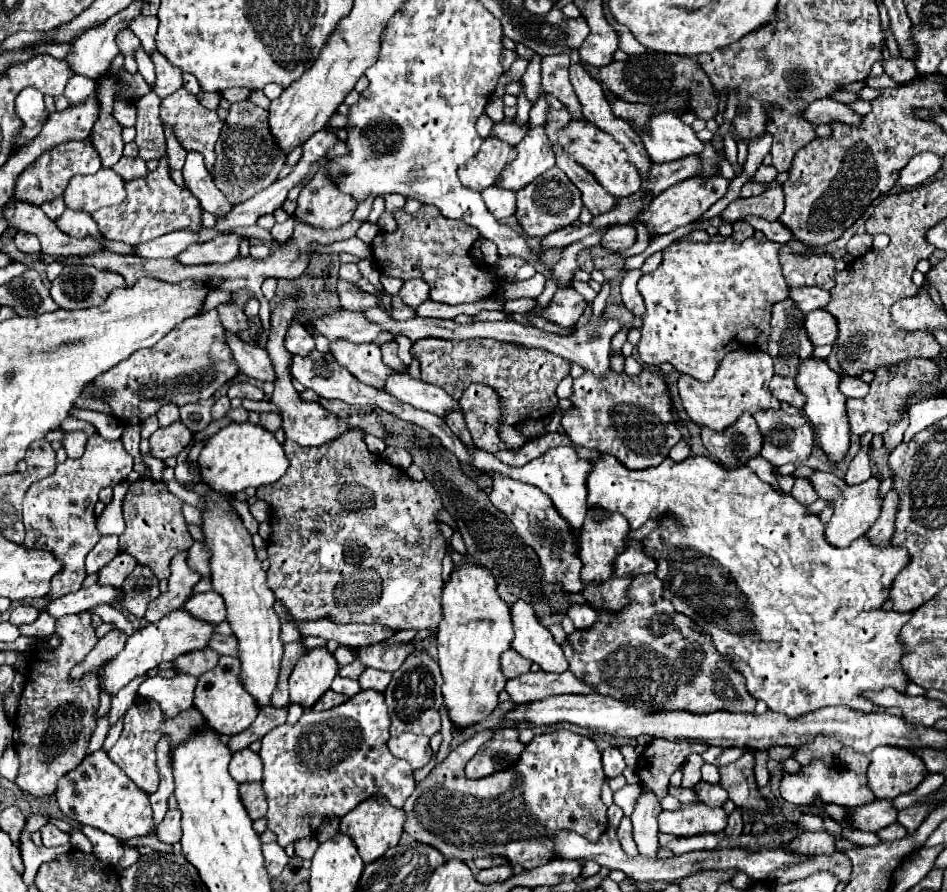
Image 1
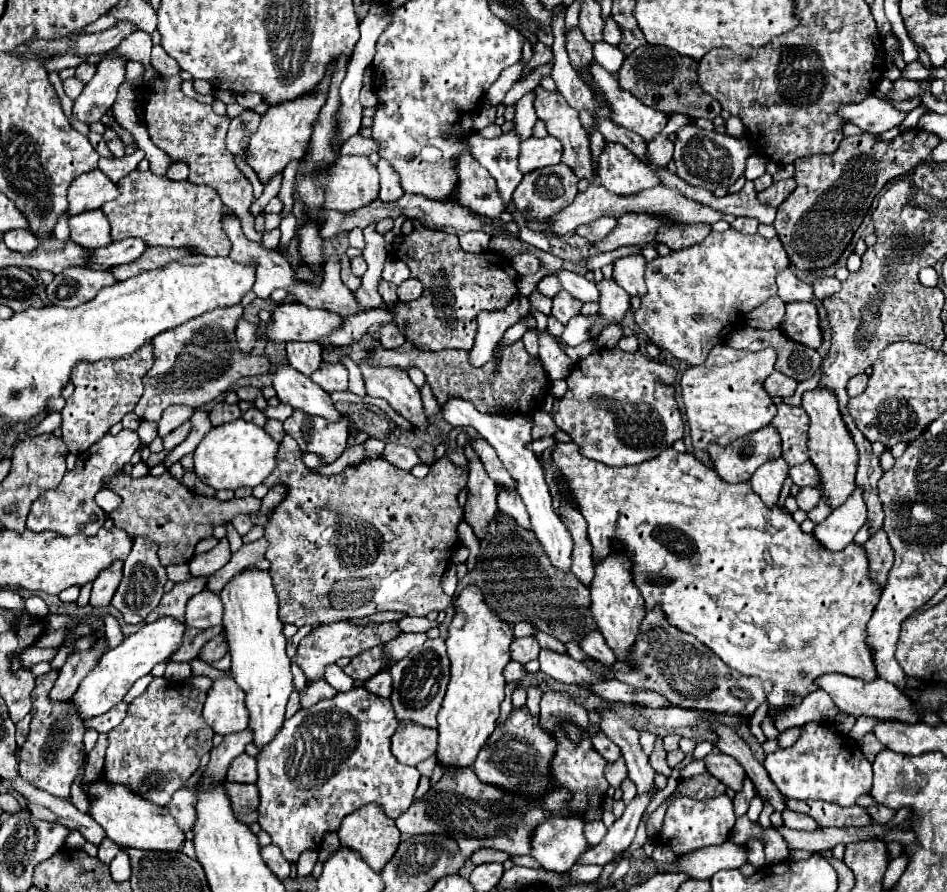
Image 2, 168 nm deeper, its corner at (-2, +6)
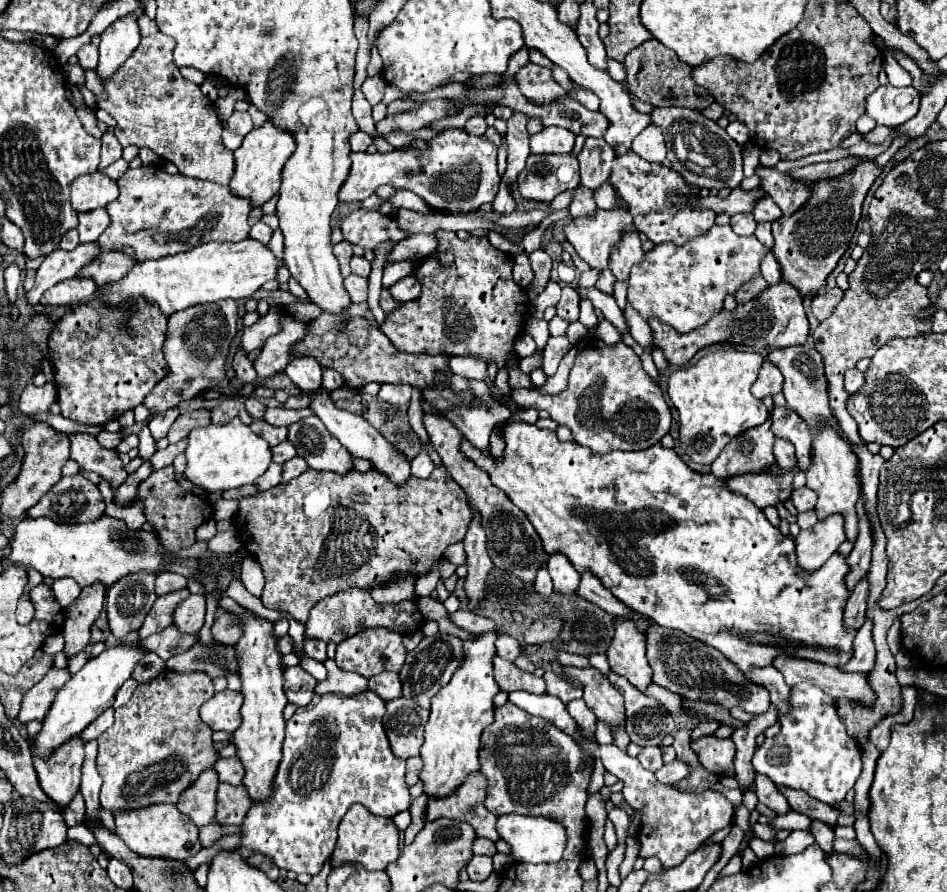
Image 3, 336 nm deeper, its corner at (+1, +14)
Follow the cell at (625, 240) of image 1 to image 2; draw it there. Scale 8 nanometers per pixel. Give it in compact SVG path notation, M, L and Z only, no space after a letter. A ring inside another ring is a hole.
M597 218L589 224L577 226L577 234L587 238L589 242L597 242L597 238L605 238L605 234L609 234L609 230L613 230L615 222L617 222L615 218Z

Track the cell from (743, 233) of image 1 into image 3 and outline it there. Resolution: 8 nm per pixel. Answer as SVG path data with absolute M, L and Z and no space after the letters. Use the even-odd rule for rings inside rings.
M742 212L742 214L734 214L734 216L730 218L730 226L732 226L732 230L734 230L736 234L740 234L740 236L750 236L750 234L754 234L754 230L756 230L756 220L754 220L752 214Z

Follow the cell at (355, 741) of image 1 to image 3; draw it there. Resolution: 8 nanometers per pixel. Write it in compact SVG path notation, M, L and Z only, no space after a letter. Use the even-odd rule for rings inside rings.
M372 690L354 696L320 694L286 720L282 760L272 792L268 798L252 802L242 824L240 854L244 858L250 852L262 852L280 868L318 874L336 846L336 828L352 804L360 802L372 814L386 818L408 810L406 762L390 750L382 724L384 706L386 702Z

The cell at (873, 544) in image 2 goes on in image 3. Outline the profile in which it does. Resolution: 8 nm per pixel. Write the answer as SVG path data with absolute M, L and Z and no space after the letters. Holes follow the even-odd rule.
M868 574L862 576L862 580L858 582L858 586L854 586L852 590L852 596L846 604L846 626L852 626L852 628L860 628L864 624L864 618L866 618L866 598L868 598L868 592L870 592L870 582L868 582Z

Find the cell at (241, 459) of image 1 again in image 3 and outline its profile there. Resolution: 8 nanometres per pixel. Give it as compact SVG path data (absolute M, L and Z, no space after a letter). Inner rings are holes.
M232 418L224 426L202 426L194 428L188 436L188 448L186 448L186 460L188 468L184 476L196 484L206 488L208 492L216 490L230 490L240 488L244 484L254 484L258 476L266 472L266 468L272 462L272 448L268 442L262 440L262 436L254 434L250 426L240 422L238 418Z

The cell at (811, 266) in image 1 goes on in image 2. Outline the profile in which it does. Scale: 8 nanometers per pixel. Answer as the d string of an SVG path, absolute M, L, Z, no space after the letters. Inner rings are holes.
M819 278L813 284L813 294L817 300L827 300L841 290L841 282L837 278Z

